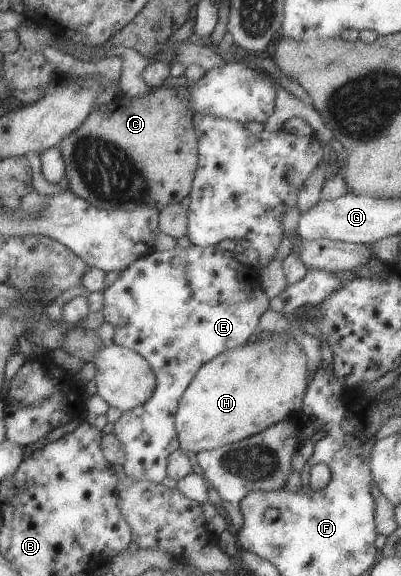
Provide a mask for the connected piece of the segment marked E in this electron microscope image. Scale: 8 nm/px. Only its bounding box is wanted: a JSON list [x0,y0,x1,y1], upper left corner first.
[100,245,269,484]

